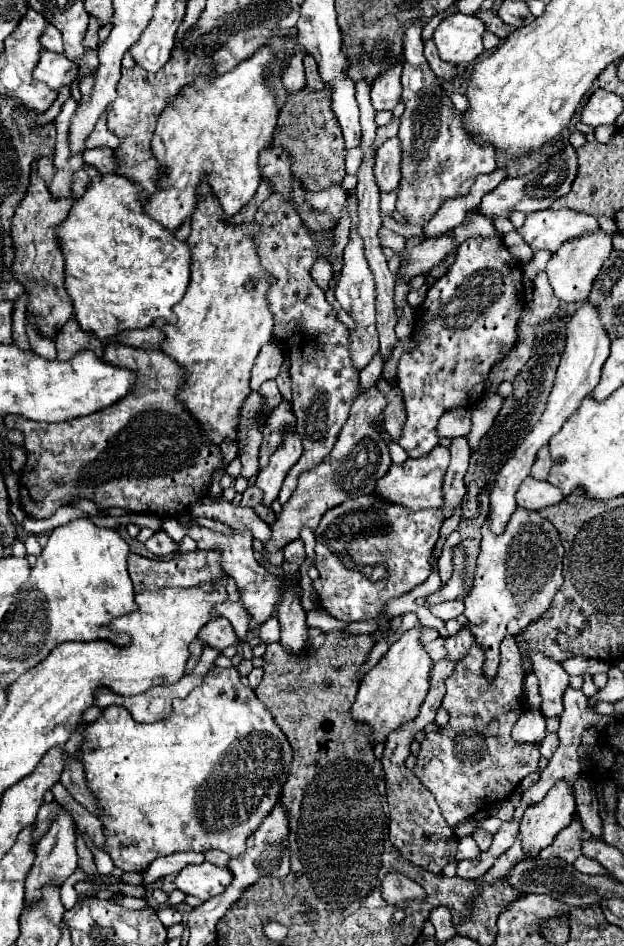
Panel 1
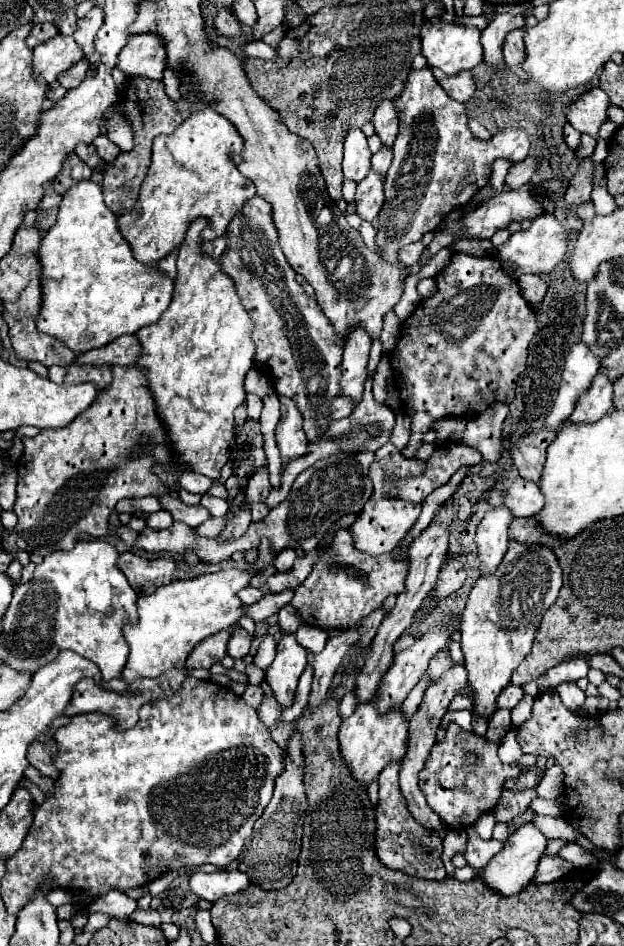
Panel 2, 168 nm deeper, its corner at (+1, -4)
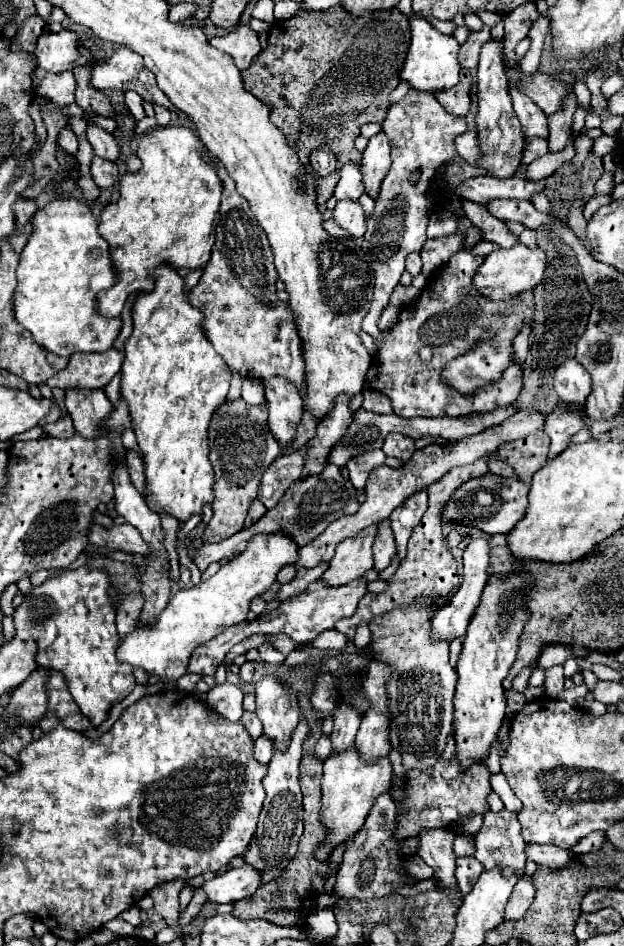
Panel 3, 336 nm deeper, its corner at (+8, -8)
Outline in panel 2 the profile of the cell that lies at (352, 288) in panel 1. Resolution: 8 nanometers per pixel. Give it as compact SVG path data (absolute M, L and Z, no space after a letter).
M353 328L349 332L345 348L343 348L343 374L341 374L341 396L347 396L353 404L361 402L363 384L367 378L367 362L369 362L371 338L365 330Z

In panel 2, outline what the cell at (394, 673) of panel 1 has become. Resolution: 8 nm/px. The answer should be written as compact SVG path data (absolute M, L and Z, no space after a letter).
M375 702L359 704L353 716L349 716L341 728L339 728L339 748L341 758L345 760L345 766L349 768L349 774L359 782L365 784L365 788L375 782L385 766L391 762L401 762L405 756L405 744L407 744L407 732L409 724L403 718L401 710L393 710L387 716L381 716L375 710Z

